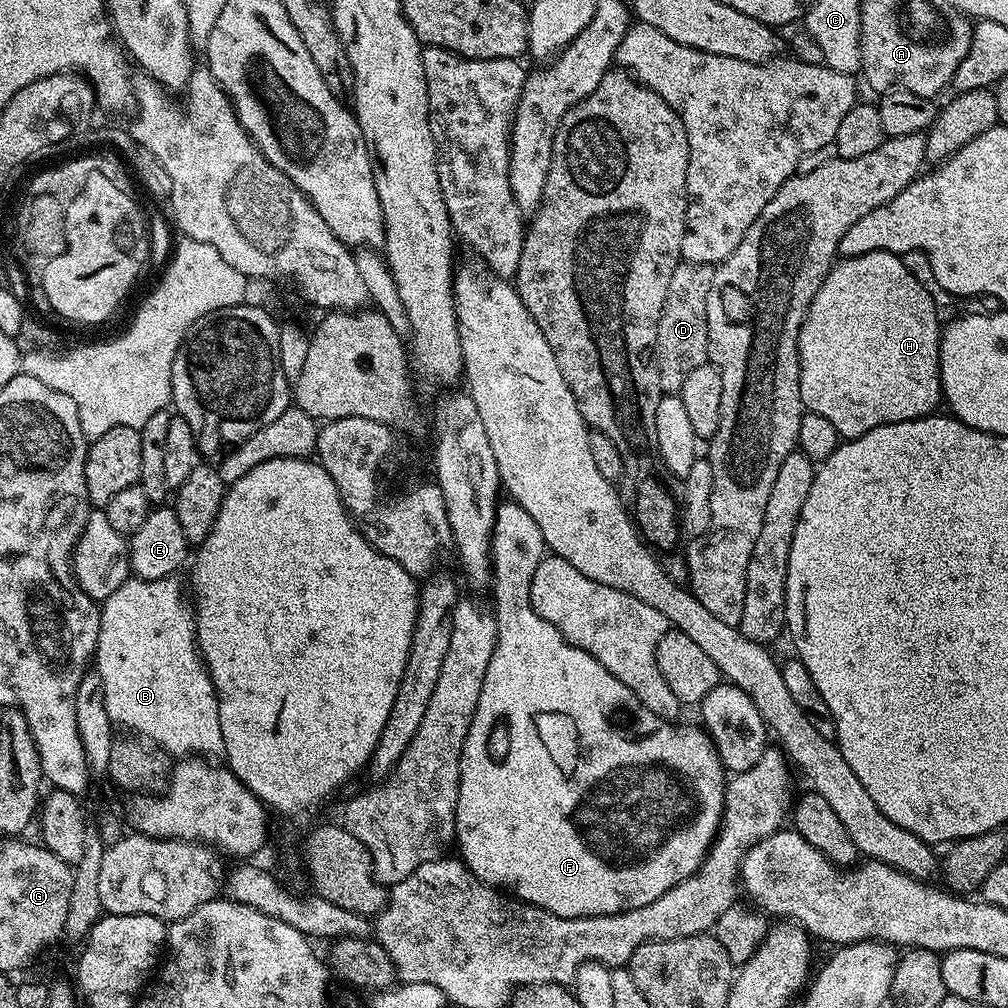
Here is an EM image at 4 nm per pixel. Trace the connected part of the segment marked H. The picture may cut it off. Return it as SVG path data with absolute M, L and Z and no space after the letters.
M867 252L861 256L849 256L841 259L839 262L833 263L832 269L828 271L828 276L822 282L822 286L814 294L814 298L810 302L808 307L808 313L804 315L804 321L800 327L800 333L798 334L798 350L800 351L800 400L803 402L807 411L813 412L814 414L822 414L822 418L826 418L832 425L834 430L838 430L838 434L844 440L853 440L858 438L862 434L866 434L870 430L874 430L878 426L886 426L887 424L897 424L903 420L917 420L923 416L933 415L937 411L936 407L941 407L942 404L942 393L940 390L940 334L942 331L942 320L939 320L938 309L936 303L932 301L932 296L922 286L922 282L918 282L918 278L911 272L909 268L904 265L903 259L895 252Z

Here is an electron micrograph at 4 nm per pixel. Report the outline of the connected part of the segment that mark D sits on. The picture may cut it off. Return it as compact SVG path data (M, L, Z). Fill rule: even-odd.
M681 262L675 268L669 289L666 290L666 301L659 315L658 334L653 348L659 366L660 391L665 395L679 395L687 375L709 361L706 298L713 285L714 272L713 265Z

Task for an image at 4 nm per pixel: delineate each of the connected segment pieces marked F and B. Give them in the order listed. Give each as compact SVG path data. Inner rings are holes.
M508 498L496 506L496 521L494 522L494 530L492 531L492 583L490 585L490 593L496 599L496 608L494 607L494 615L496 617L496 645L494 646L494 654L490 658L490 666L486 666L486 678L482 682L482 694L478 698L478 706L474 710L474 718L470 722L470 730L466 734L466 742L462 746L462 754L460 755L460 797L456 803L456 839L455 843L460 844L459 859L463 860L464 865L468 867L474 875L482 882L492 885L497 890L503 890L505 893L511 894L515 899L523 900L525 904L533 904L539 908L544 908L548 912L553 912L559 916L566 918L574 918L575 916L609 916L610 914L618 914L619 912L629 912L635 908L641 908L647 904L652 904L658 898L662 898L662 894L666 894L666 890L670 890L674 886L678 886L686 878L690 878L698 870L698 866L708 857L708 851L711 850L713 844L716 843L716 834L720 831L720 821L724 818L724 793L726 791L726 769L720 755L716 753L716 746L712 742L711 736L703 727L695 728L692 724L684 724L679 728L679 723L669 722L656 716L654 713L647 710L640 710L640 713L632 720L632 728L619 728L612 719L616 716L616 711L619 708L624 708L629 703L633 703L634 697L632 691L623 684L618 678L614 678L614 674L610 674L610 670L606 670L606 666L602 666L602 662L598 662L590 654L586 654L586 650L582 650L578 646L569 644L564 639L564 635L560 633L554 626L550 626L550 622L546 622L546 618L542 618L532 608L530 602L530 582L534 578L534 570L538 570L538 566L544 560L546 555L546 545L542 538L542 530L538 530L538 522L534 522L534 518L530 518L530 514L526 514L526 510L522 510L522 506L518 506L515 500ZM503 722L508 729L508 750L503 756L497 758L492 755L490 743L492 741L492 732L497 726Z
M167 576L157 580L137 580L130 578L110 594L100 605L100 629L98 630L98 642L96 643L96 654L94 657L94 670L102 678L102 690L106 690L106 711L110 713L113 725L120 724L129 733L143 738L159 748L164 749L172 758L187 758L193 754L201 758L212 758L223 753L222 726L220 725L220 711L218 710L218 698L216 687L208 676L208 669L204 667L200 659L200 649L196 647L196 621L191 607L184 605L184 592L180 589L179 579L176 576Z

